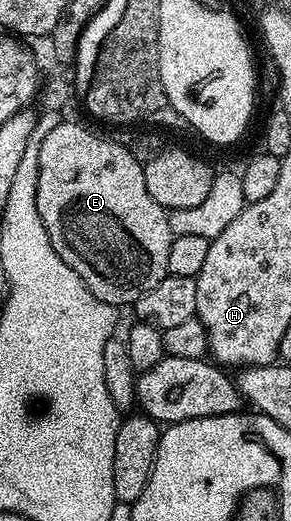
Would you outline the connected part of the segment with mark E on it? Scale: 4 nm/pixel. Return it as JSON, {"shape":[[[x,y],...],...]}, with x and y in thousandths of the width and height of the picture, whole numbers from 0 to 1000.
{"shape":[[[199,232],[189,248],[162,255],[148,278],[134,278],[134,351],[120,386],[189,486],[271,524],[299,555],[313,555],[340,578],[368,578],[405,593],[426,591],[426,582],[467,583],[478,568],[533,555],[533,547],[581,526],[574,486],[588,486],[598,455],[581,407],[505,370],[488,307],[464,303],[426,273],[357,267],[278,236]]]}

